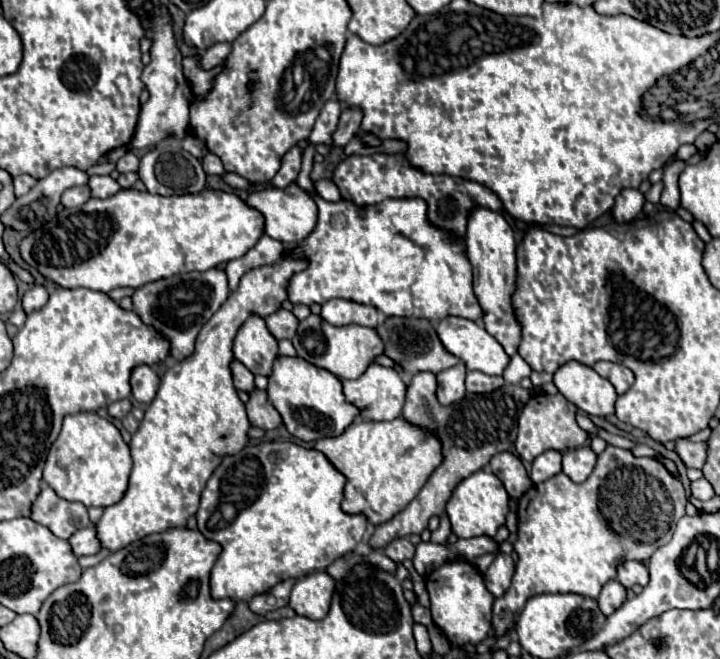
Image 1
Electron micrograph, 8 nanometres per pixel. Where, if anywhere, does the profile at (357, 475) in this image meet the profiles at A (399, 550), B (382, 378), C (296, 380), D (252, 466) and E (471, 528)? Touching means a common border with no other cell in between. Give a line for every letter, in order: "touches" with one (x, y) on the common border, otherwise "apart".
A: apart
B: touches (380, 420)
C: touches (338, 434)
D: touches (344, 486)
E: apart

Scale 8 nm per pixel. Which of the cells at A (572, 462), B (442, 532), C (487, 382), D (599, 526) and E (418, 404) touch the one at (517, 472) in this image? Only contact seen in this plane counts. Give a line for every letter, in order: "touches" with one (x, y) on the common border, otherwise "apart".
A: apart
B: apart
C: apart
D: touches (526, 490)
E: touches (496, 454)

